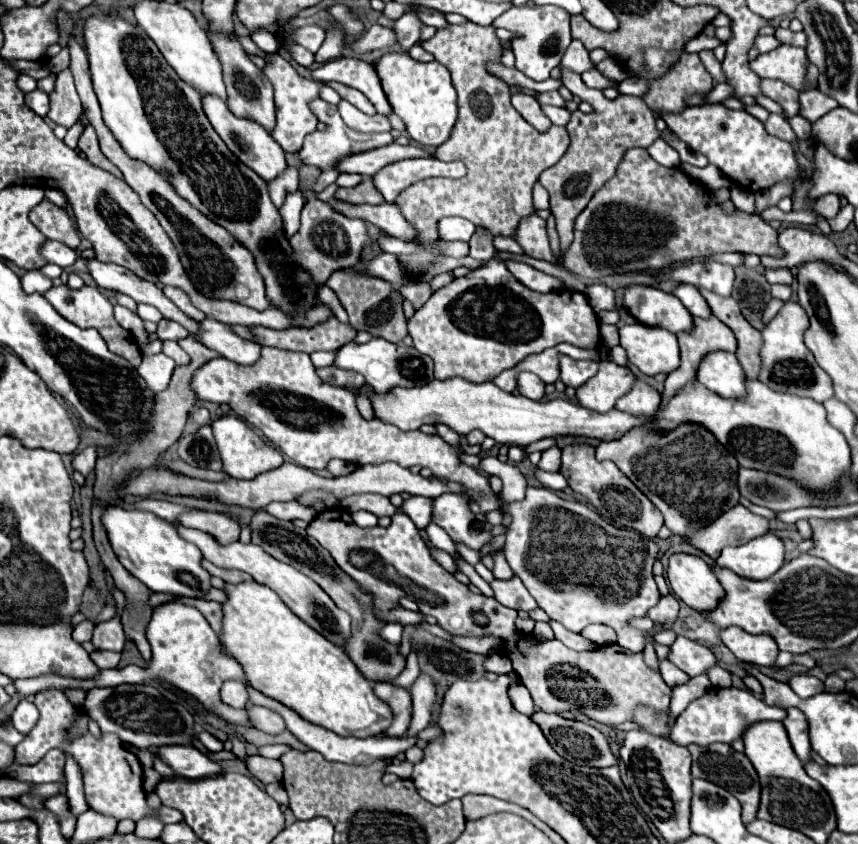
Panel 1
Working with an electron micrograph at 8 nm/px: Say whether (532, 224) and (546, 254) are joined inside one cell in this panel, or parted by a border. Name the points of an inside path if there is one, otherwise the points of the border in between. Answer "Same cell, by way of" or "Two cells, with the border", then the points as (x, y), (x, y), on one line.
Same cell, by way of (542, 239)

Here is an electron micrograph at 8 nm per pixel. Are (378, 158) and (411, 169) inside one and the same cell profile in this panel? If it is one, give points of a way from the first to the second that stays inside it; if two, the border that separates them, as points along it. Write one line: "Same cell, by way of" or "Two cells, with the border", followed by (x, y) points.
Two cells, with the border (374, 177), (376, 172), (385, 168), (388, 164), (405, 159), (433, 157)

